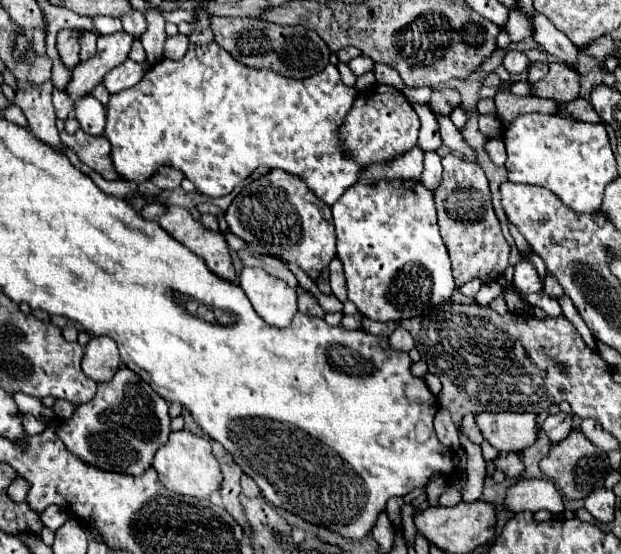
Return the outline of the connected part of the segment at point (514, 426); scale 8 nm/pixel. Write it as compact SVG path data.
M479 413L477 427L499 453L523 451L537 439L535 413Z

